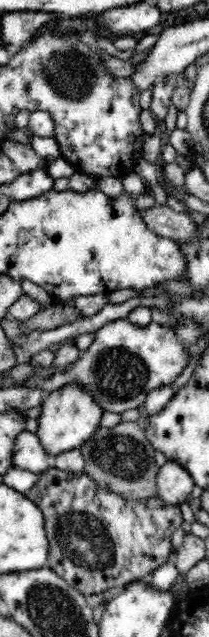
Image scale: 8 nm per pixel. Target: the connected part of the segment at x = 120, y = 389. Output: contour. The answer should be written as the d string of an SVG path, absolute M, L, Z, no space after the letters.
M125 318L114 319L94 333L88 349L81 351L64 373L48 379L27 379L20 384L42 386L46 395L64 385L75 385L89 393L103 411L121 414L142 404L151 389L174 381L187 367L188 361L190 358L176 340L173 328L161 327L153 322L148 326L138 326Z

